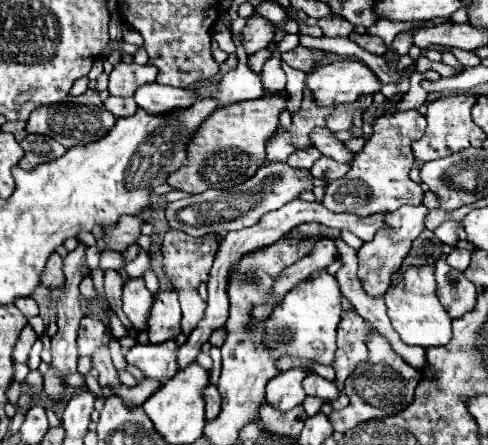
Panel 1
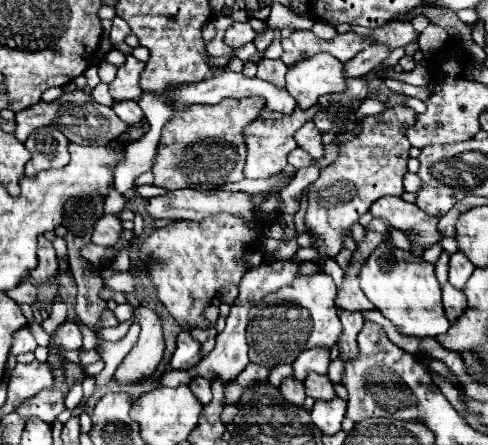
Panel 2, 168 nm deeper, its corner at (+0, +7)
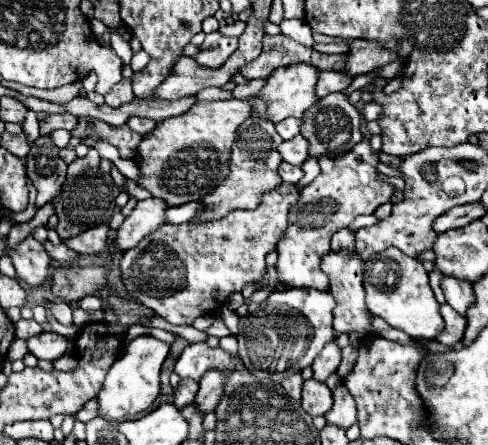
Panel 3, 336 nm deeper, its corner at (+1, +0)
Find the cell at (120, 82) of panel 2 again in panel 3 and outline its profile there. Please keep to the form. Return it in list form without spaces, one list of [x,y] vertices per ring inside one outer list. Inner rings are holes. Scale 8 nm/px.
[[[121,79],[107,95],[105,95],[105,103],[109,107],[119,107],[127,101],[133,101],[135,95],[133,95],[133,89],[131,89],[131,79]]]

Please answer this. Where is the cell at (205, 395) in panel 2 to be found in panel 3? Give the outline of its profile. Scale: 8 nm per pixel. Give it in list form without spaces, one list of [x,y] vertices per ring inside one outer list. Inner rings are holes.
[[[181,379],[179,387],[175,389],[175,401],[173,403],[177,403],[177,407],[181,409],[181,407],[193,403],[197,391],[199,391],[199,383],[197,381],[193,381],[193,379]]]

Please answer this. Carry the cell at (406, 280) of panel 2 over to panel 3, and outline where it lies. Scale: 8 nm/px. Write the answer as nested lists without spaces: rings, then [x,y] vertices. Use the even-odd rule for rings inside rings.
[[[389,247],[383,253],[373,255],[365,261],[365,303],[367,309],[385,319],[391,327],[405,331],[413,339],[435,339],[443,331],[443,319],[439,315],[439,303],[429,287],[429,277],[419,259]]]

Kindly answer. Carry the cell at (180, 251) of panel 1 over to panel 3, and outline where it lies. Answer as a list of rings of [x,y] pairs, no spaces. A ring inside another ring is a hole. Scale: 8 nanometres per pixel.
[[[283,183],[275,191],[267,193],[257,209],[251,211],[231,211],[221,221],[207,223],[183,223],[171,225],[163,223],[155,233],[147,235],[133,249],[125,251],[121,259],[121,277],[129,293],[141,301],[145,307],[153,309],[159,317],[169,321],[171,325],[191,325],[195,317],[213,313],[222,306],[227,297],[241,291],[247,283],[257,281],[265,275],[265,255],[277,247],[281,235],[285,235],[285,227],[289,221],[289,207],[293,207],[299,199],[299,189],[295,185]]]

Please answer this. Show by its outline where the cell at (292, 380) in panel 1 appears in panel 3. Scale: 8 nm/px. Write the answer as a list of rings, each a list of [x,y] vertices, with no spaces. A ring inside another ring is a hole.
[[[329,343],[323,347],[321,355],[317,355],[317,359],[313,361],[313,379],[317,381],[327,381],[327,377],[337,369],[341,361],[341,349],[335,343]]]

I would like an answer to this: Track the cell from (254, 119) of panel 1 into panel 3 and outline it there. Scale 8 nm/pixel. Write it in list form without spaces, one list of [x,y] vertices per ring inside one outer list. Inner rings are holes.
[[[201,101],[185,115],[161,121],[149,135],[143,137],[137,149],[137,167],[141,171],[139,185],[167,201],[171,207],[187,201],[199,201],[229,175],[231,147],[239,125],[253,115],[249,101]]]

